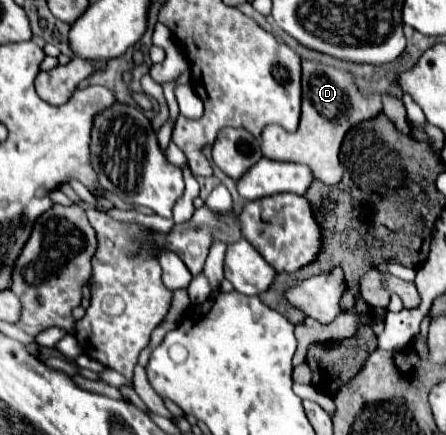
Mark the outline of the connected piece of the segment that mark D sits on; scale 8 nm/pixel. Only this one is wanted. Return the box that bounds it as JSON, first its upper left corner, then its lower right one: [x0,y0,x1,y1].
[261,61,381,185]

